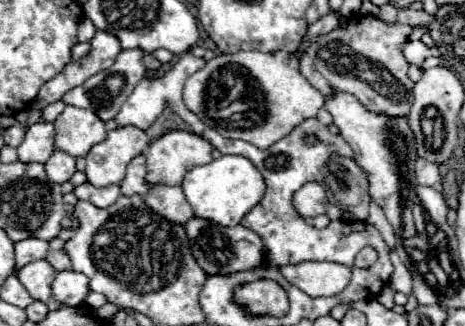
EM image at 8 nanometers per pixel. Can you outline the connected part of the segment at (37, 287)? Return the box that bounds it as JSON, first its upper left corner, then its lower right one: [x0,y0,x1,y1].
[17,259,57,301]

